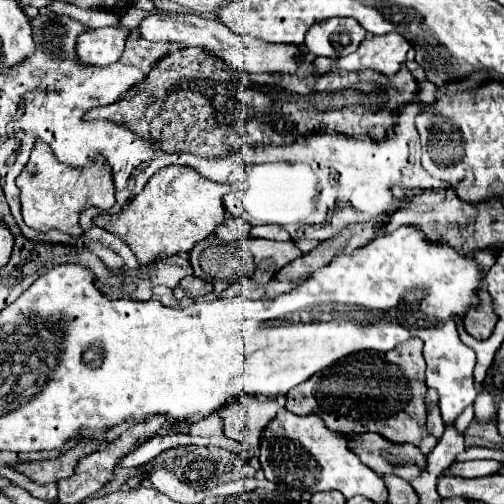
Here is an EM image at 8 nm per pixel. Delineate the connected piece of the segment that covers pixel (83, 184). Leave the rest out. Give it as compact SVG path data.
M35 141L27 169L19 175L17 185L21 191L21 215L25 225L41 233L49 229L59 229L63 233L79 237L79 213L85 207L99 207L107 211L115 203L111 167L107 165L107 161L103 161L103 155L95 157L89 169L75 169L71 165L63 165L61 161L57 161L51 153L51 147L45 141Z

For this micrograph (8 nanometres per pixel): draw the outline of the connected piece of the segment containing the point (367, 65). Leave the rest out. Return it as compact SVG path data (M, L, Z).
M387 33L383 37L371 35L363 39L363 45L347 57L337 61L339 69L357 71L357 69L375 69L385 75L393 75L405 63L405 55L411 49L411 43L399 33Z

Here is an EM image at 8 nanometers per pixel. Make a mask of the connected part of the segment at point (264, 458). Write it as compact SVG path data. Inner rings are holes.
M285 411L283 415L271 419L261 433L259 463L269 481L285 485L289 491L305 491L305 463L313 463L315 485L309 489L311 493L337 489L347 499L363 495L375 503L387 503L387 489L383 485L383 479L373 469L367 469L367 465L359 463L359 457L351 453L349 439L345 439L341 433L327 429L327 425L317 415L301 417Z

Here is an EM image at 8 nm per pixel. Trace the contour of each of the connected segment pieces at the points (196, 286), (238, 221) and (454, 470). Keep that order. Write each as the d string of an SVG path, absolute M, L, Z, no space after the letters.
M187 275L185 279L181 279L177 283L177 287L173 289L175 297L179 301L187 301L187 299L197 299L197 297L203 297L205 293L211 293L213 291L213 283L209 281L203 281L195 275Z
M229 215L217 229L215 229L215 235L223 241L237 241L245 235L249 235L249 229L251 225L243 219L243 217L233 217Z
M465 461L465 463L451 463L443 473L451 473L455 477L463 477L463 479L477 479L477 477L485 477L485 475L493 475L499 469L497 461Z

